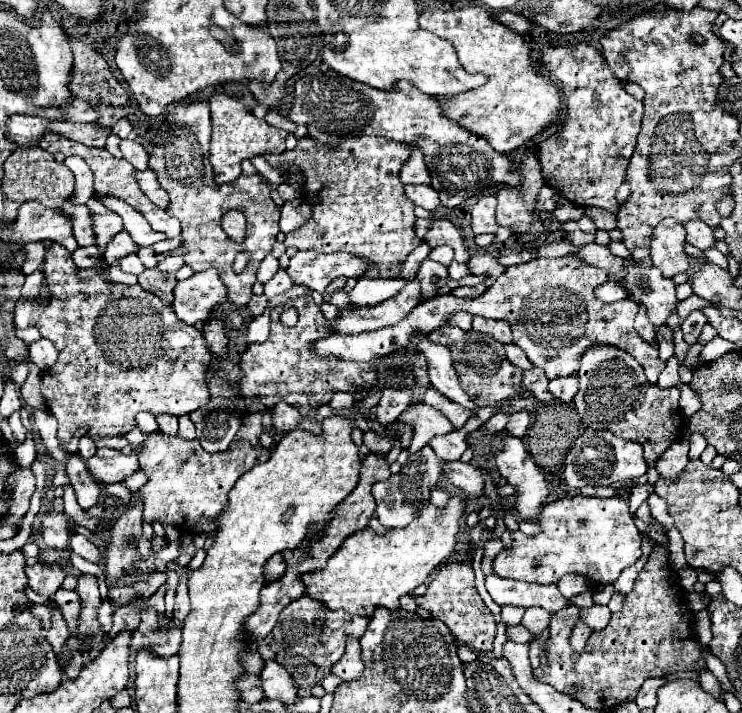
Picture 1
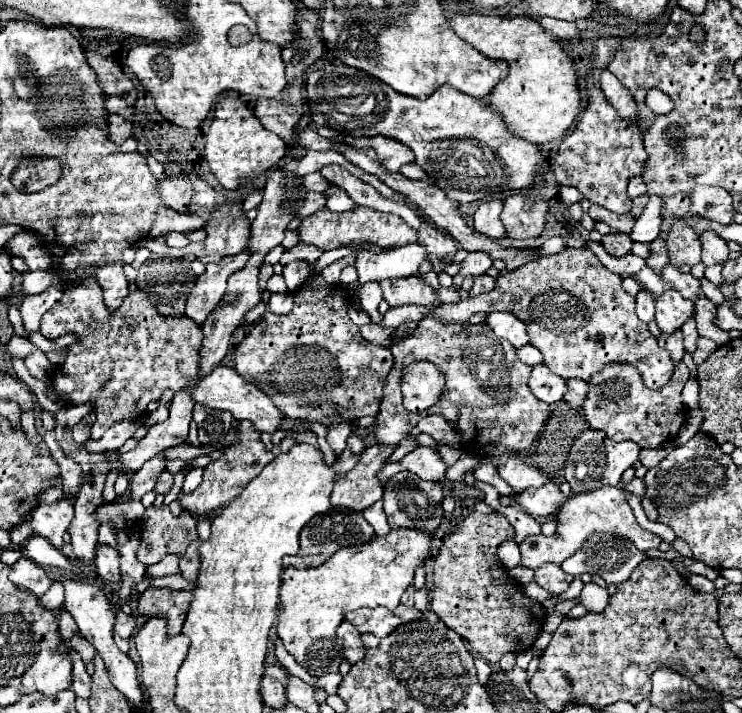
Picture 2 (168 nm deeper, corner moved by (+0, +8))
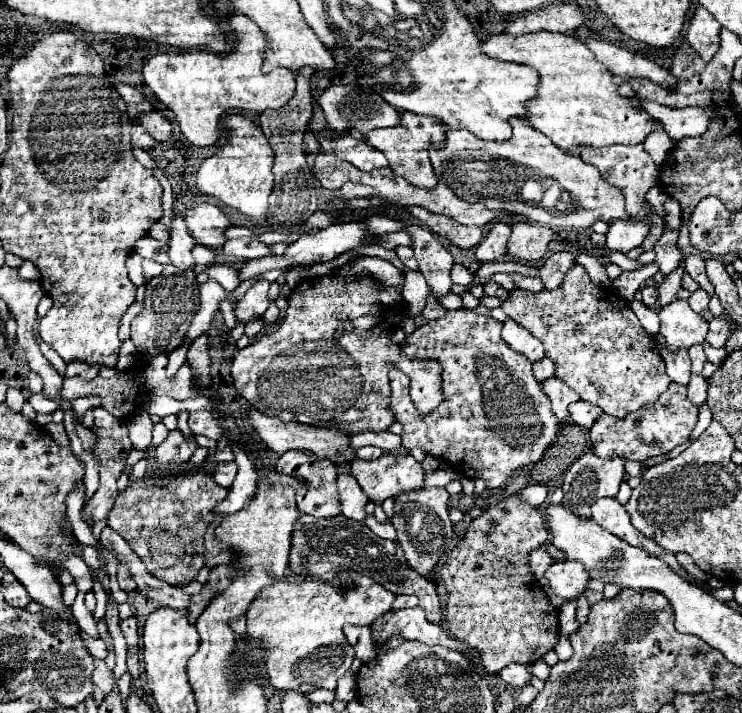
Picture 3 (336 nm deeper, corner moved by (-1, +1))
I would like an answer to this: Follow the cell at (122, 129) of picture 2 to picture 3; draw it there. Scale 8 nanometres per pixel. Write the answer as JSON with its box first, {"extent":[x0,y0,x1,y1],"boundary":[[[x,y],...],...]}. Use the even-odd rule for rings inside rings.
{"extent":[131,124,155,150],"boundary":[[[131,124],[131,144],[135,146],[135,148],[145,148],[145,150],[149,150],[149,148],[153,148],[155,146],[155,140],[147,134],[147,130],[143,130],[139,124]]]}

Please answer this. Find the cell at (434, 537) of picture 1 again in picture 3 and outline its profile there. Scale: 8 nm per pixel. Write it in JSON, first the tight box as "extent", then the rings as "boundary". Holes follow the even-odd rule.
{"extent":[247,568,397,690],"boundary":[[[339,568],[337,578],[343,582],[341,586],[321,582],[317,578],[293,582],[289,576],[283,576],[275,584],[263,588],[261,596],[251,604],[247,612],[247,636],[267,642],[265,666],[275,690],[333,690],[355,658],[343,636],[343,626],[369,624],[369,620],[389,612],[397,598],[397,594],[387,590],[383,584],[377,584],[349,568]]]}

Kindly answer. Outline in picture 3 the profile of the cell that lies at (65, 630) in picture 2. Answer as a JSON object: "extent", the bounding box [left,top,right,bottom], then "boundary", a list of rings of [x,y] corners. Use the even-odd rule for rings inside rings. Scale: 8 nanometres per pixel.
{"extent":[83,634,107,658],"boundary":[[[85,634],[83,642],[85,642],[85,648],[89,650],[91,656],[95,656],[95,658],[105,658],[107,656],[107,648],[105,648],[101,638],[91,638],[91,636]]]}

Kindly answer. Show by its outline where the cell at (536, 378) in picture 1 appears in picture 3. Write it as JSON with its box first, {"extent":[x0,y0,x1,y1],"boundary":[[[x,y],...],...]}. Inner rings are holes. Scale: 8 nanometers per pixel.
{"extent":[541,378,579,422],"boundary":[[[547,378],[547,380],[543,380],[543,382],[541,382],[541,390],[543,390],[543,394],[551,400],[551,410],[553,410],[553,414],[555,414],[559,420],[567,422],[567,420],[569,420],[569,410],[567,410],[567,406],[569,406],[571,402],[579,400],[577,392],[573,392],[567,384],[561,384],[557,378]]]}

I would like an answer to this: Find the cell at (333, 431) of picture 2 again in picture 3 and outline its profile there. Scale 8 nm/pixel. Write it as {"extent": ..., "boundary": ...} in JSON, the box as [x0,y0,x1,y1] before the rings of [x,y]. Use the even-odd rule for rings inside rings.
{"extent":[335,462,369,522],"boundary":[[[349,462],[335,464],[335,466],[337,466],[337,488],[339,488],[339,498],[341,498],[341,510],[347,518],[361,522],[367,516],[365,504],[369,498],[365,496],[357,480],[349,474]]]}

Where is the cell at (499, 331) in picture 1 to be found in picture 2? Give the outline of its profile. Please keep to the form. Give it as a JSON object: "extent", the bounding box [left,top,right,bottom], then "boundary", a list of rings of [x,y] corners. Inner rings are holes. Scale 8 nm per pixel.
{"extent":[486,311,530,349],"boundary":[[[494,311],[494,313],[488,315],[486,325],[488,325],[500,339],[510,341],[516,349],[530,343],[530,337],[528,337],[528,331],[526,331],[524,321],[520,321],[520,319],[514,317],[512,313]]]}

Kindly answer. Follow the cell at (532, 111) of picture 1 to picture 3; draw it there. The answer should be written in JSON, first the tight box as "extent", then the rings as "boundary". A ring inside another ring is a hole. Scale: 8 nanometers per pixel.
{"extent":[481,30,655,150],"boundary":[[[543,30],[521,36],[489,34],[481,40],[481,50],[491,58],[527,64],[539,72],[537,96],[525,104],[527,114],[523,118],[563,150],[583,144],[639,144],[655,130],[653,118],[645,112],[637,114],[629,100],[617,94],[617,84],[609,70],[593,60],[593,54],[581,40],[569,34]]]}

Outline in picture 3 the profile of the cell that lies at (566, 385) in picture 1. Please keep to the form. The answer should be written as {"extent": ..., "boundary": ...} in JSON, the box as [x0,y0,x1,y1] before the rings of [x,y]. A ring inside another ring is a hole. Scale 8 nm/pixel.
{"extent":[569,400,601,428],"boundary":[[[577,400],[573,404],[569,404],[569,412],[571,412],[571,420],[583,428],[591,428],[593,420],[597,420],[597,416],[601,414],[601,408],[585,402],[585,400]]]}

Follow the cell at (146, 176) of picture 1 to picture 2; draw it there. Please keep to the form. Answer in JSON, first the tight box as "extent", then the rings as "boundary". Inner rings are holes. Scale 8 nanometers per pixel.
{"extent":[160,177,192,215],"boundary":[[[164,177],[160,183],[160,195],[166,201],[168,207],[172,207],[176,213],[182,215],[190,215],[188,213],[188,205],[192,199],[192,183],[188,177]]]}

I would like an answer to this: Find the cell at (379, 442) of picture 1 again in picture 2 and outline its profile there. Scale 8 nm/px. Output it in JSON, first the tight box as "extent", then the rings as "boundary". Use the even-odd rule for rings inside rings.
{"extent":[374,315,548,457],"boundary":[[[430,315],[422,319],[408,337],[394,341],[390,351],[394,355],[394,365],[384,385],[378,425],[374,427],[378,443],[398,445],[418,423],[420,415],[404,409],[400,393],[400,369],[421,361],[418,357],[434,363],[446,375],[446,393],[432,409],[428,409],[428,415],[442,415],[452,425],[452,429],[460,433],[464,451],[470,453],[470,447],[474,447],[474,453],[484,451],[482,455],[488,457],[500,457],[504,453],[518,455],[530,449],[540,437],[544,421],[548,419],[548,405],[538,401],[528,387],[532,367],[526,367],[526,363],[518,361],[516,349],[508,341],[500,341],[492,329],[488,329],[488,325],[444,325]]]}

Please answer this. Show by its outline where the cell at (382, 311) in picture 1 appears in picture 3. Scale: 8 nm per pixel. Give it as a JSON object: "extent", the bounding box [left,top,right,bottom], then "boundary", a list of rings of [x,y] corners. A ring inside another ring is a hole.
{"extent":[419,296,445,320],"boundary":[[[429,296],[425,308],[423,308],[421,314],[419,314],[419,318],[423,318],[423,320],[431,320],[431,318],[441,318],[443,314],[445,314],[445,308],[439,306],[439,302],[437,302],[435,296]]]}

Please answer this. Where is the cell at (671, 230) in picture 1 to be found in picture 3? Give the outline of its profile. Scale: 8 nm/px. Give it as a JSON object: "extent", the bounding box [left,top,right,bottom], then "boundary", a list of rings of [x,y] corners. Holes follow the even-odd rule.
{"extent":[685,256,713,296],"boundary":[[[687,256],[687,258],[685,258],[685,272],[687,272],[695,282],[699,282],[699,286],[701,286],[703,290],[707,290],[709,296],[713,294],[713,286],[709,284],[707,274],[705,274],[705,262],[703,262],[703,258],[699,258],[699,256]]]}

